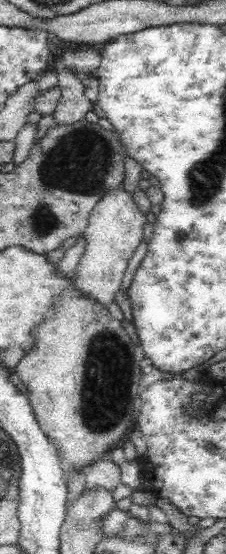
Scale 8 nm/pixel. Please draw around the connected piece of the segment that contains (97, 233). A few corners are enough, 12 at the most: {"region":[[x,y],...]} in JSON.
{"region":[[123,187],[84,232],[82,295],[108,309],[147,222]]}

